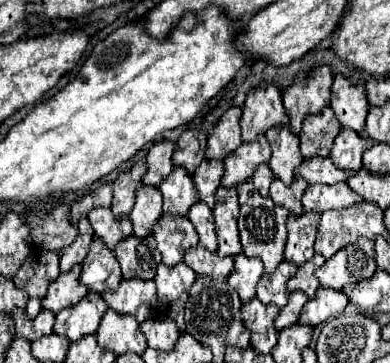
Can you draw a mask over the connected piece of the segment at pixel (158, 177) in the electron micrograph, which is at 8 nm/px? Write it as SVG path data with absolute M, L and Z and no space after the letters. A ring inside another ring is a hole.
M169 140L151 146L147 154L147 174L141 180L143 186L159 186L173 172L173 164L171 164L173 150L175 148Z

